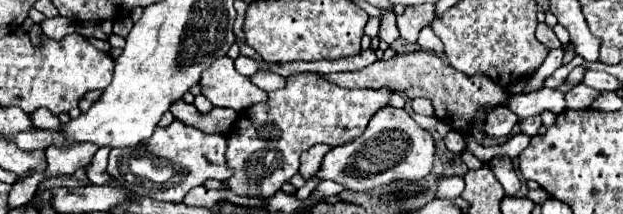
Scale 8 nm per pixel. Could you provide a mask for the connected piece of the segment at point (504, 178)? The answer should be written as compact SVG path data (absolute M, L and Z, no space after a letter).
M493 158L493 170L495 170L495 176L499 176L499 182L501 186L505 188L505 194L507 196L515 196L521 188L521 182L515 174L515 168L511 162L507 162L507 158Z

